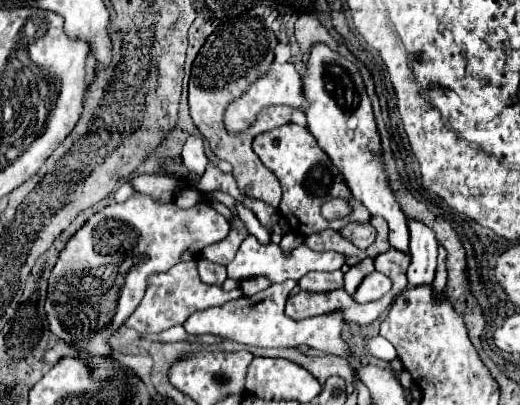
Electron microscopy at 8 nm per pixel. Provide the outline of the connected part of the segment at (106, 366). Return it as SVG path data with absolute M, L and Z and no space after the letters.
M135 193L125 203L107 205L77 229L77 233L69 239L69 243L59 255L57 265L51 271L49 293L45 303L51 333L67 341L67 345L79 355L93 355L87 361L95 369L97 379L125 377L125 371L117 369L117 363L107 357L107 353L111 353L107 337L115 333L115 325L123 325L125 319L137 309L145 295L149 275L169 271L175 263L182 260L185 251L197 255L202 252L203 247L223 241L227 235L229 221L221 213L217 213L211 203L197 203L191 209L179 209L175 203L159 203L151 195Z

